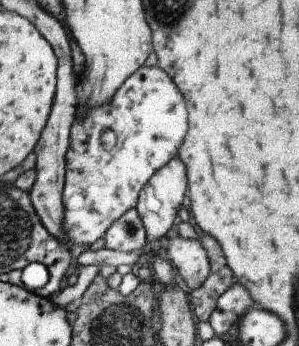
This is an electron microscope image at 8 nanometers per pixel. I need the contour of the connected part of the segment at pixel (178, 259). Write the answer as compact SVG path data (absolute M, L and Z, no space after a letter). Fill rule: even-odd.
M181 236L172 238L166 259L178 269L192 290L201 287L210 274L209 258L199 240L188 240Z

